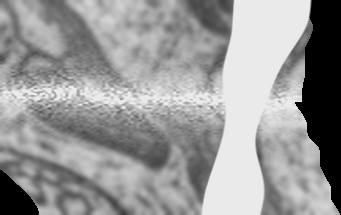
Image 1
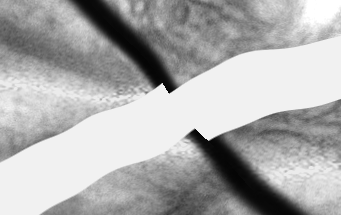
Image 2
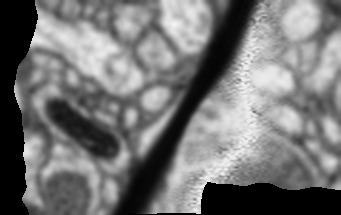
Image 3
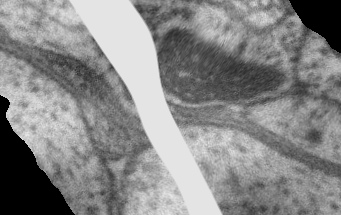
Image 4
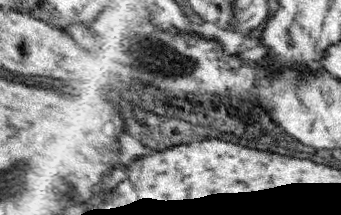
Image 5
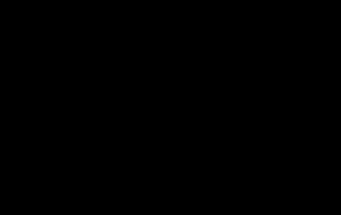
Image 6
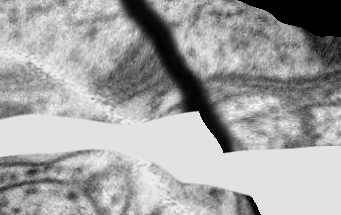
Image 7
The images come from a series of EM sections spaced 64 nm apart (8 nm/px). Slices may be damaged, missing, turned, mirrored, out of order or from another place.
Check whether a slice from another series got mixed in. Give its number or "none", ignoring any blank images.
3

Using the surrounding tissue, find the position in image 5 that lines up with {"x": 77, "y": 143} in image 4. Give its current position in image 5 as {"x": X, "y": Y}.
{"x": 188, "y": 167}

